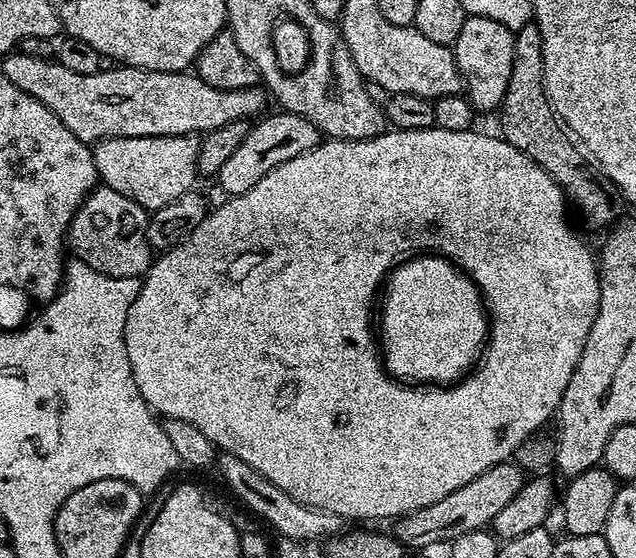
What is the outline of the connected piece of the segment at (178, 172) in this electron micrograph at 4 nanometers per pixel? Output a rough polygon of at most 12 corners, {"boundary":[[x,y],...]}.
{"boundary":[[198,136],[104,137],[106,188],[144,211],[196,188]]}

